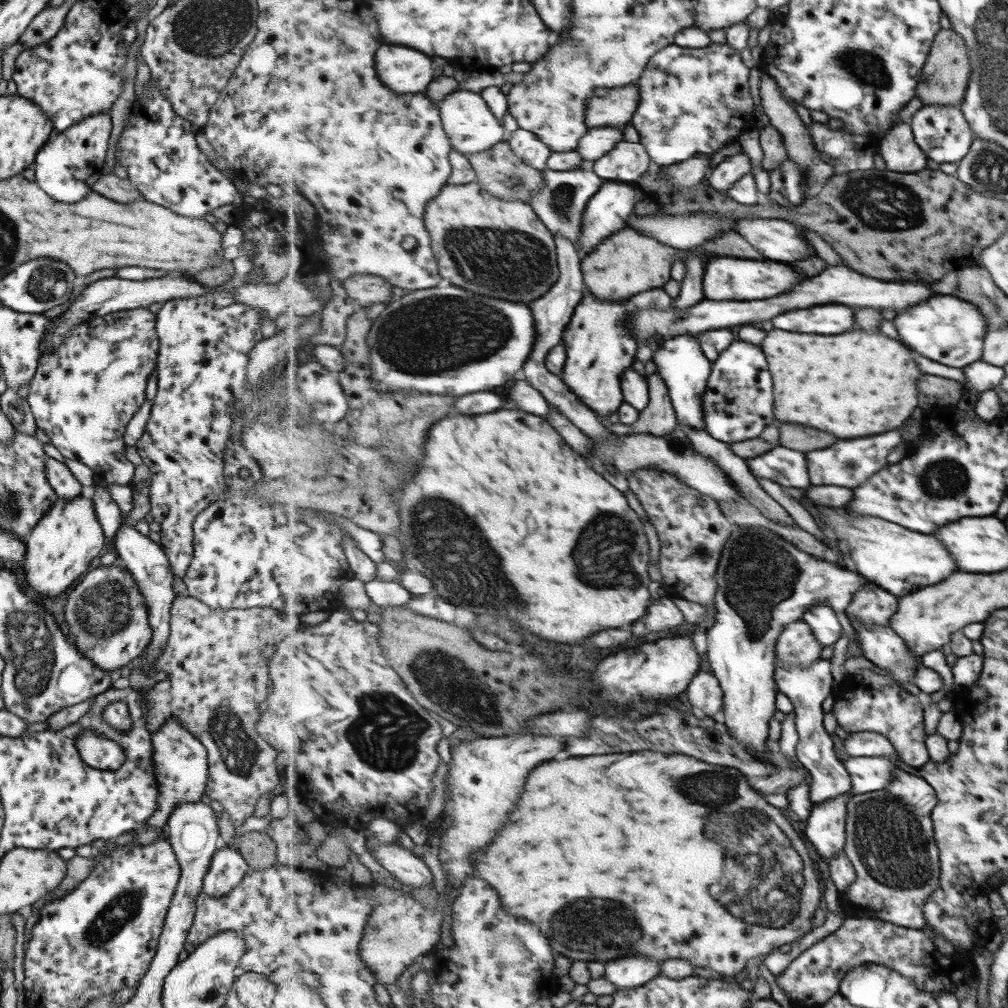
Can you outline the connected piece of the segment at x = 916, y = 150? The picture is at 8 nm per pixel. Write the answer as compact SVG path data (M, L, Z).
M897 123L881 139L887 169L893 172L920 173L927 168L929 157L915 140L909 124Z

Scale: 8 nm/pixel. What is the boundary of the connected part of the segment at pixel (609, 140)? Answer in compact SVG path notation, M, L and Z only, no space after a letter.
M615 127L590 128L586 136L579 141L577 152L585 162L592 164L614 150L618 142L623 141L623 130Z

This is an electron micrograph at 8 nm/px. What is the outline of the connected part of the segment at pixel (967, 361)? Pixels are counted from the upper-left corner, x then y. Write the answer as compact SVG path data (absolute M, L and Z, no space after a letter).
M936 294L927 302L913 308L897 311L897 330L903 340L923 356L953 369L963 369L981 360L982 343L986 336L986 320L979 309L970 302L951 294Z

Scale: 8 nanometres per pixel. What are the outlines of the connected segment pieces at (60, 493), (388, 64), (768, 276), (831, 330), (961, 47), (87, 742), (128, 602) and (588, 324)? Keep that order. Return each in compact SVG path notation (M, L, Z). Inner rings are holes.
M45 455L44 475L47 484L53 489L57 497L71 500L77 495L81 495L82 485L73 478L73 475L65 466L65 463Z
M386 43L378 48L378 76L397 94L426 93L436 79L431 56L409 45Z
M717 258L709 262L705 272L705 294L709 300L765 300L789 292L807 276L799 274L785 262L761 262L739 258Z
M823 304L779 314L773 318L773 326L803 334L843 334L855 328L855 310L845 304Z
M951 28L938 31L926 66L922 70L917 98L924 106L955 106L962 103L965 99L966 88L969 86L971 70L969 52L962 36Z
M94 730L82 732L75 739L75 744L82 756L81 760L91 768L117 771L124 763L124 749L114 740L109 740Z
M119 565L93 568L69 592L63 610L69 636L73 636L75 650L98 669L120 669L139 656L151 641L147 608L131 573Z
M586 292L563 334L563 344L569 356L563 380L589 408L606 417L617 413L625 402L623 376L628 368L632 368L639 348L639 341L628 327L628 320L630 311L627 306L605 304L591 292Z

